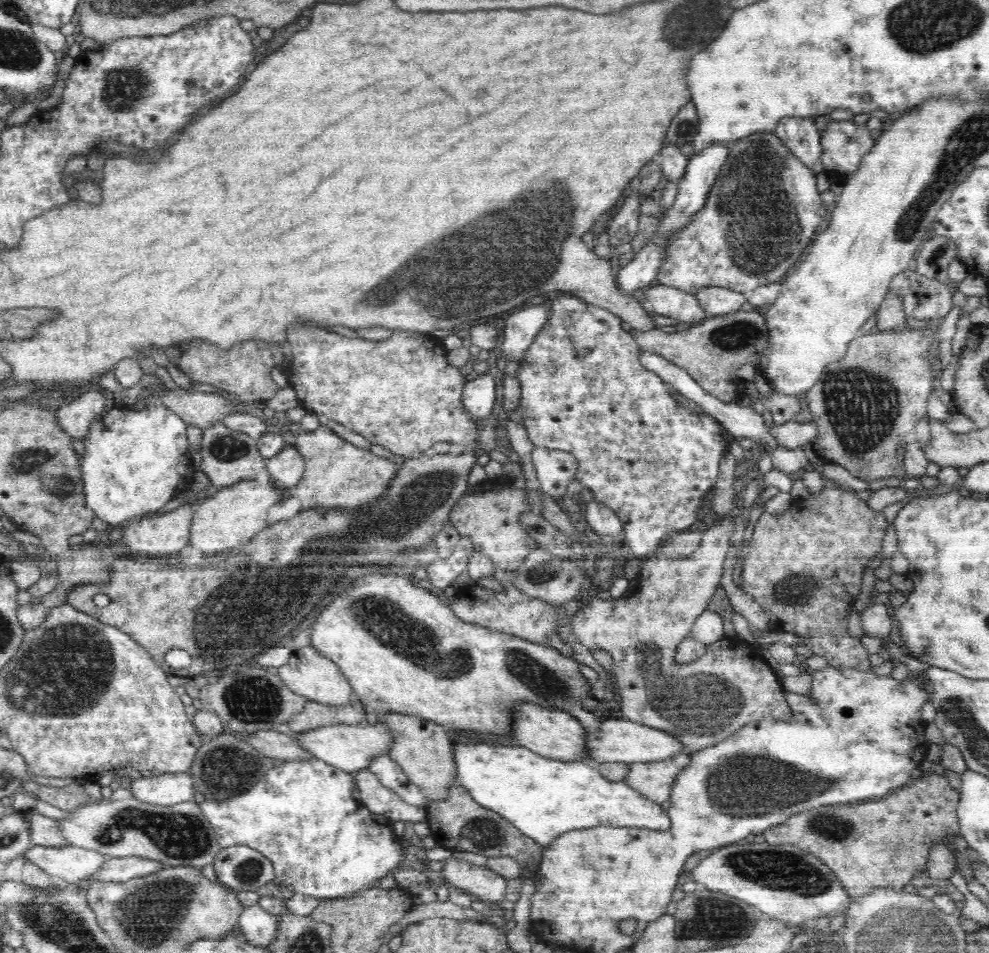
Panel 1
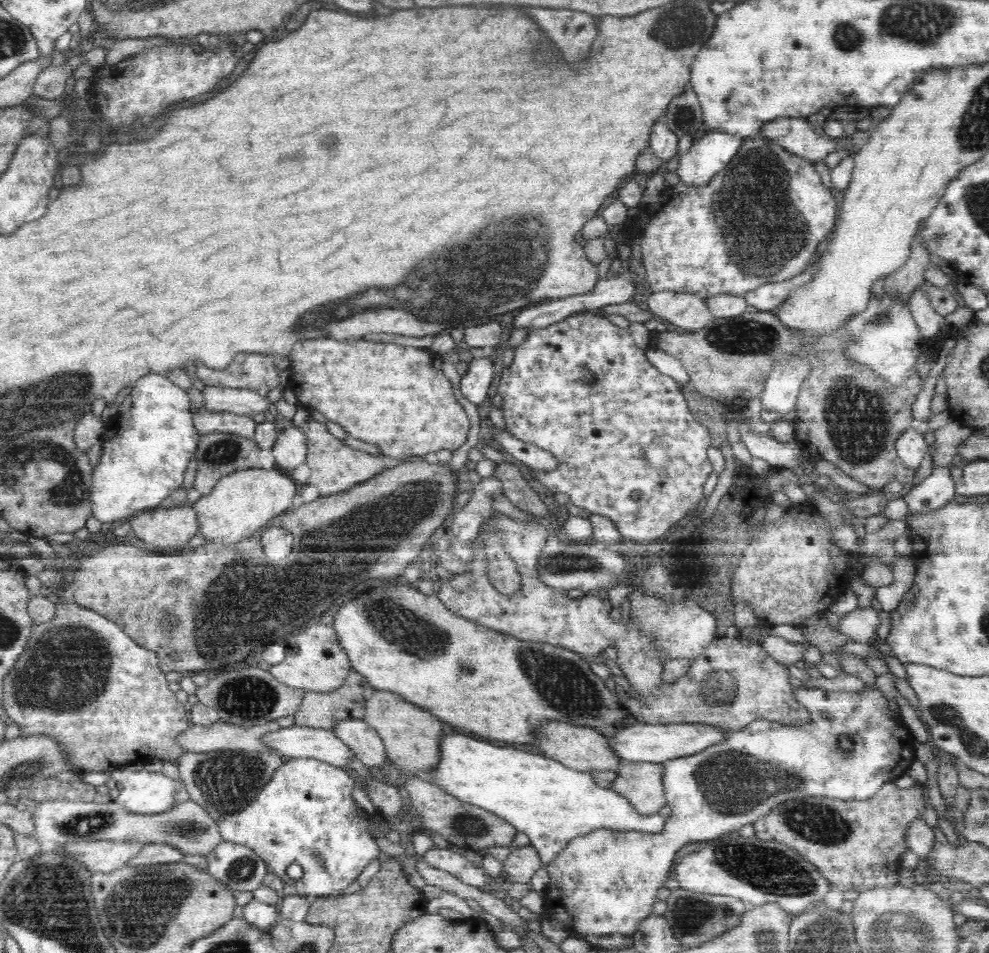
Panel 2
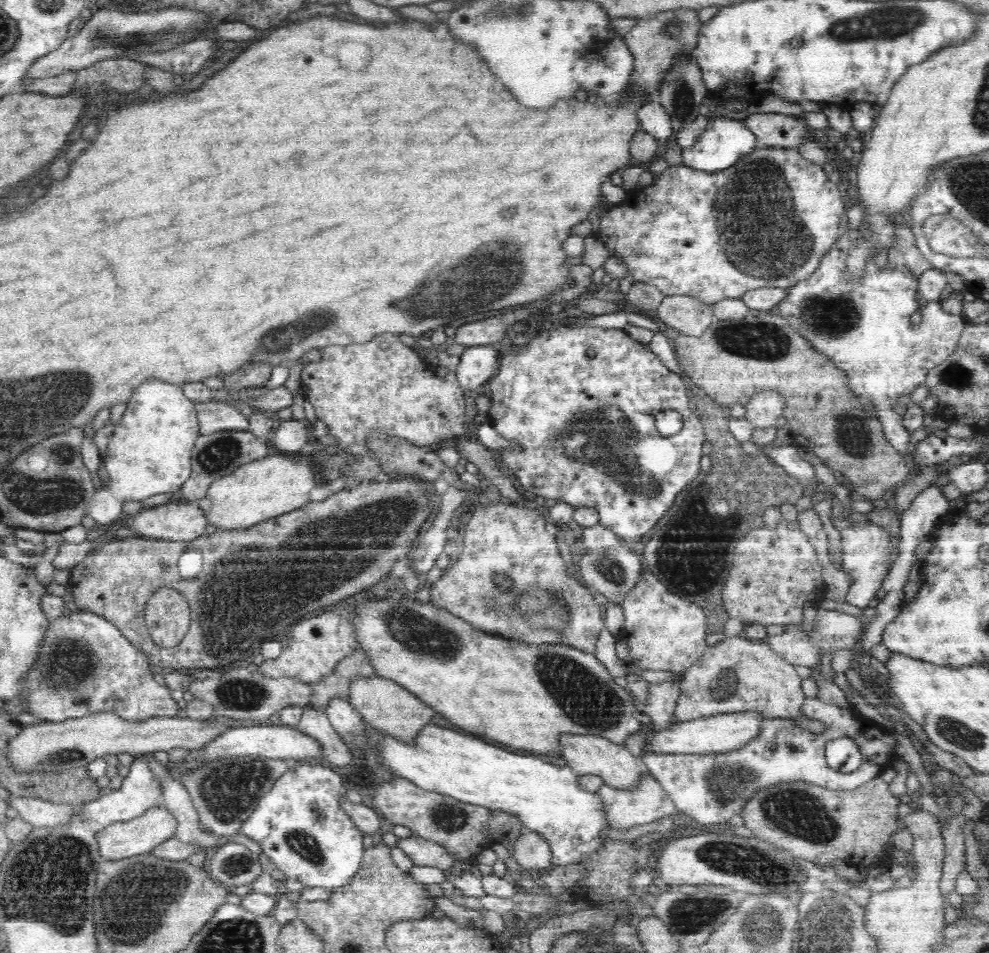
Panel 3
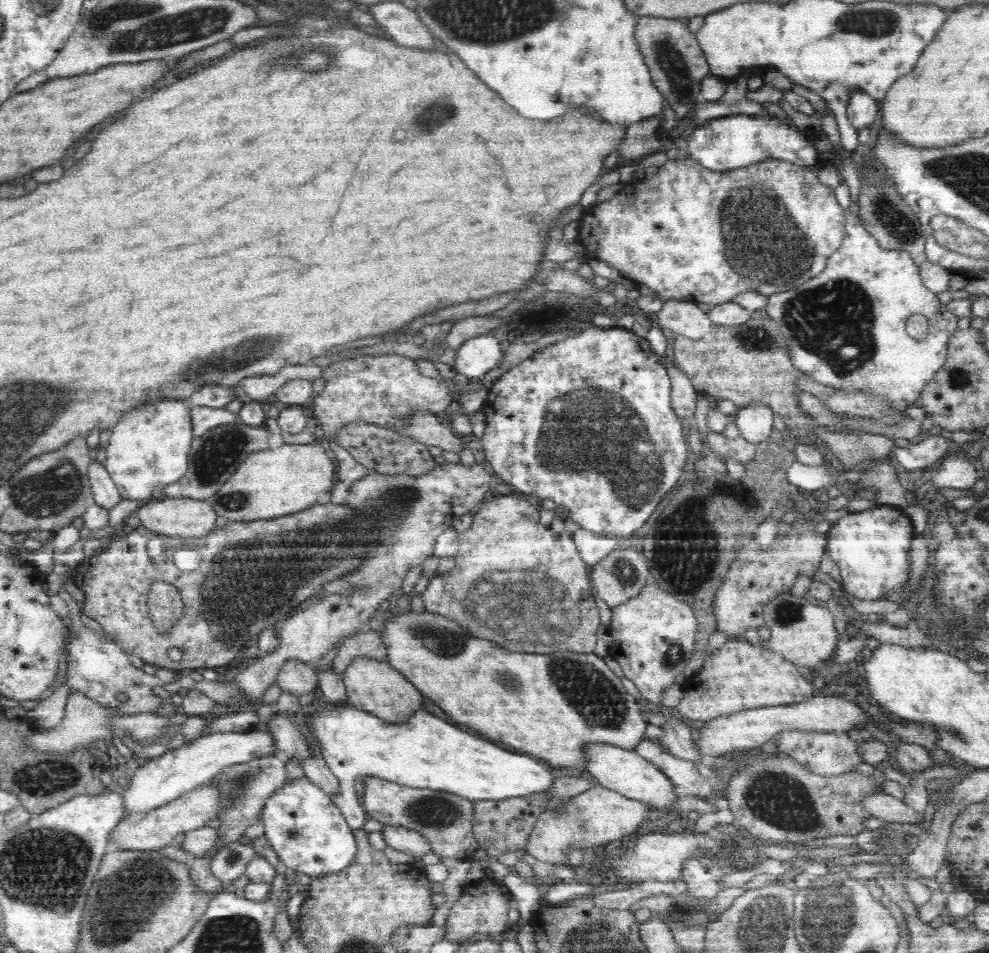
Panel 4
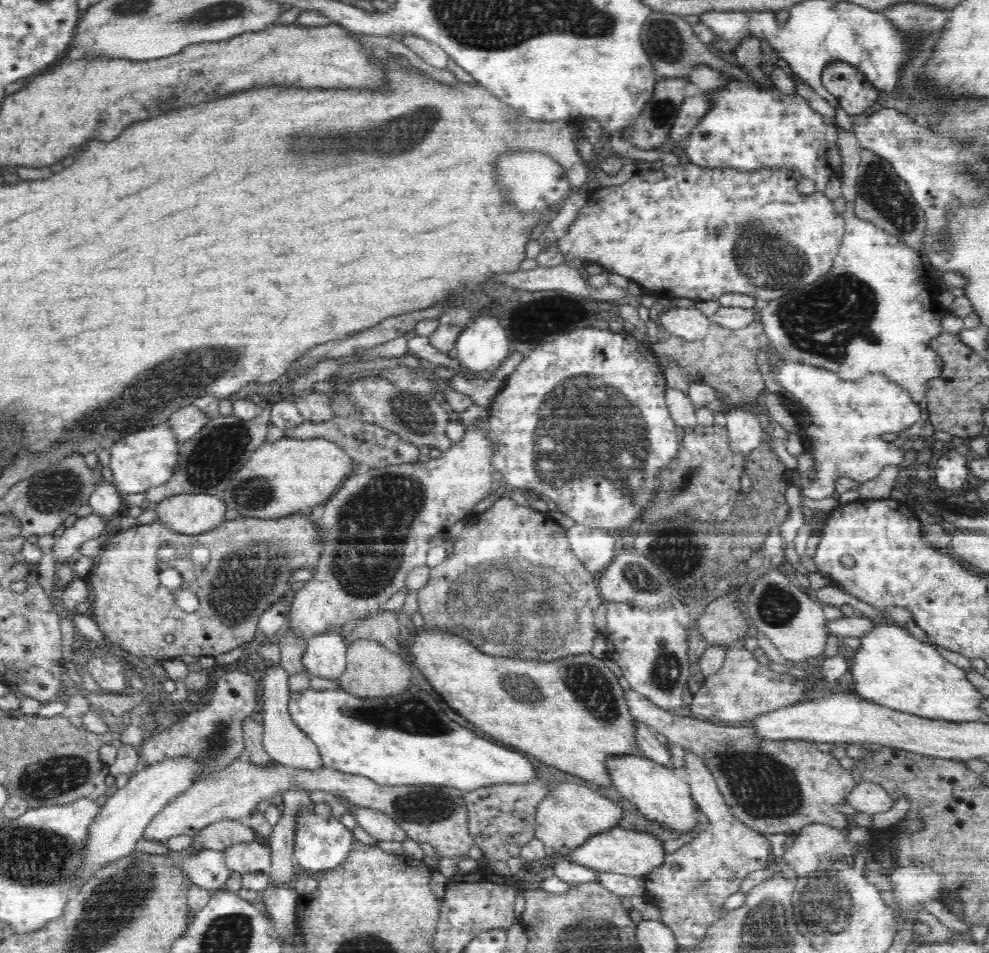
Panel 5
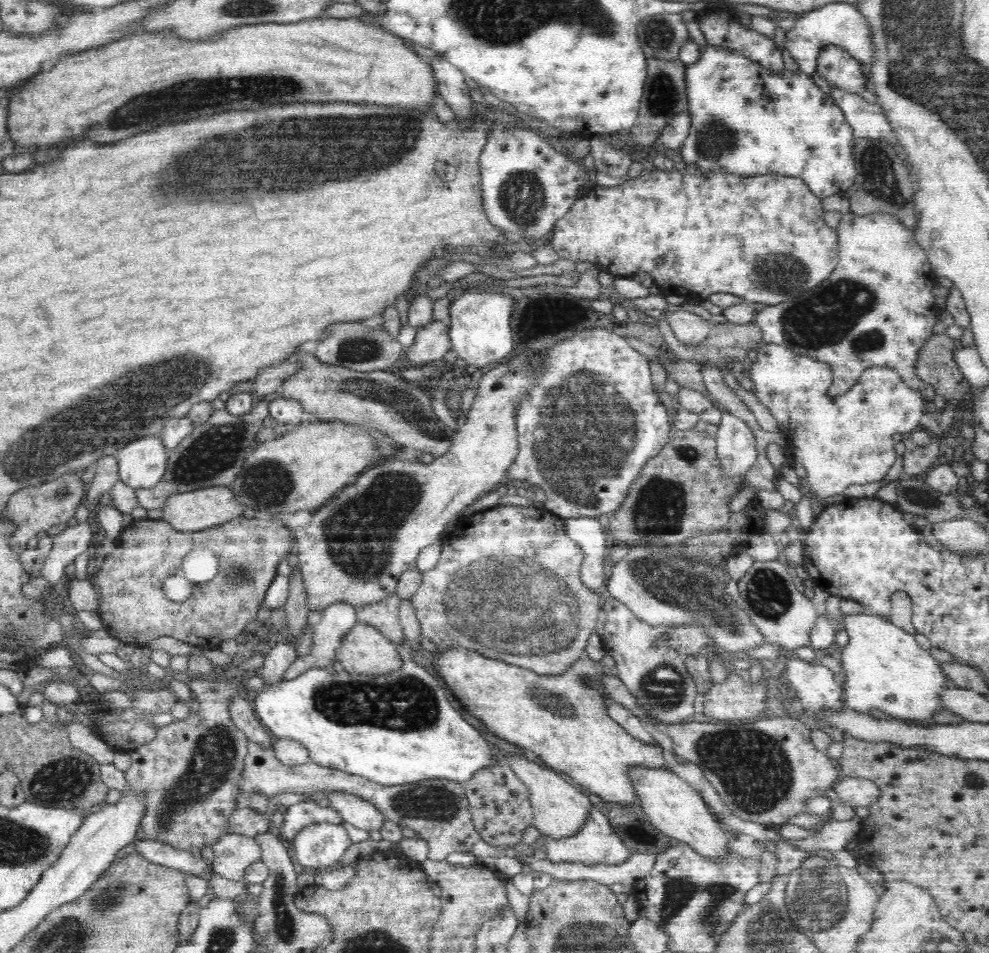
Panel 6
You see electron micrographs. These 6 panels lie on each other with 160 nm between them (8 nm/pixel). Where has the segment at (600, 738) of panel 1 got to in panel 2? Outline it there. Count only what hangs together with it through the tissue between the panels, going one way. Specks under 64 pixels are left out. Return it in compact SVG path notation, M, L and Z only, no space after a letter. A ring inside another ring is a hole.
M632 724L618 732L611 751L622 761L635 763L665 763L667 760L680 759L693 753L702 752L711 745L727 740L731 732L718 730L706 724Z

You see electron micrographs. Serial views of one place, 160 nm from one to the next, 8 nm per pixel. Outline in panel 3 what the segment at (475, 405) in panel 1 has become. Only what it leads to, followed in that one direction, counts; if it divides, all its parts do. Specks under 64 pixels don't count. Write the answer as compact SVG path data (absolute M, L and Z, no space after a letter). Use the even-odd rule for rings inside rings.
M492 344L465 347L456 368L462 390L481 389L499 369L497 347Z

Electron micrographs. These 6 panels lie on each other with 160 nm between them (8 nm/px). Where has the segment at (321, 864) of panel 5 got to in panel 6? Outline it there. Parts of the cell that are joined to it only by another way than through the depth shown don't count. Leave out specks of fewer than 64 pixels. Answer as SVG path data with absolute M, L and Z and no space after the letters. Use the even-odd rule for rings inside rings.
M314 823L300 830L293 838L294 856L307 871L330 869L346 850L352 840L341 824Z

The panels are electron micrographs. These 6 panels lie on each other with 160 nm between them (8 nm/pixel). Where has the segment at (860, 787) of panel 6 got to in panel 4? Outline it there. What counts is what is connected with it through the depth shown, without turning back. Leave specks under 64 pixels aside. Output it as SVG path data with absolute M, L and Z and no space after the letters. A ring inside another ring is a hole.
M883 790L868 796L864 800L864 807L871 813L871 816L880 818L886 823L912 823L916 827L923 819L920 810L912 808Z

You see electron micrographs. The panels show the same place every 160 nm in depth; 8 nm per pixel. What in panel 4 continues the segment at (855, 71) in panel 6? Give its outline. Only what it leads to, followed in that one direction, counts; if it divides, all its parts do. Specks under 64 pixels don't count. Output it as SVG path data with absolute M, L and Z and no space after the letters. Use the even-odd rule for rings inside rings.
M852 91L847 102L849 124L855 130L862 130L872 125L878 118L880 106L878 101L864 91Z

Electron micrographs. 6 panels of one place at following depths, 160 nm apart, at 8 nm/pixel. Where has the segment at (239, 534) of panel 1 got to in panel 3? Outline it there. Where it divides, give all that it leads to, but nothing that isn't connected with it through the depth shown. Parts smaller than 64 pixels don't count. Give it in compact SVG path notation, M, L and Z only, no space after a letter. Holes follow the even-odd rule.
M276 451L247 462L232 474L215 480L208 487L206 496L195 502L206 515L208 524L224 531L245 530L308 504L310 490L317 485L308 456L292 456Z

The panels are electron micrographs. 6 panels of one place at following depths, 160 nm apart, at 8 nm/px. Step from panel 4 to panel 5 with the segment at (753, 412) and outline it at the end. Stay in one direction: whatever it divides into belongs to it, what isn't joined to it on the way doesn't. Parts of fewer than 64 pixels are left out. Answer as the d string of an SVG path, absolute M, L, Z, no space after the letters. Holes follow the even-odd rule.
M733 408L726 416L726 430L729 433L729 445L734 452L750 454L759 448L764 436L761 421L746 408Z

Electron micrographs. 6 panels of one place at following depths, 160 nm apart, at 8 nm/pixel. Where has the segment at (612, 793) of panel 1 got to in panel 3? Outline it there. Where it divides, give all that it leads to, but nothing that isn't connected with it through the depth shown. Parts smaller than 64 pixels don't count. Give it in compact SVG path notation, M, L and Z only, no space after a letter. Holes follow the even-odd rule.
M425 724L416 744L403 744L380 734L380 762L398 776L427 791L448 795L493 811L508 811L518 817L525 830L538 833L550 843L551 865L578 862L577 852L598 852L602 832L608 830L605 805L596 792L586 792L578 784L572 767L554 766L532 754L514 754L474 736L458 734L450 728Z

